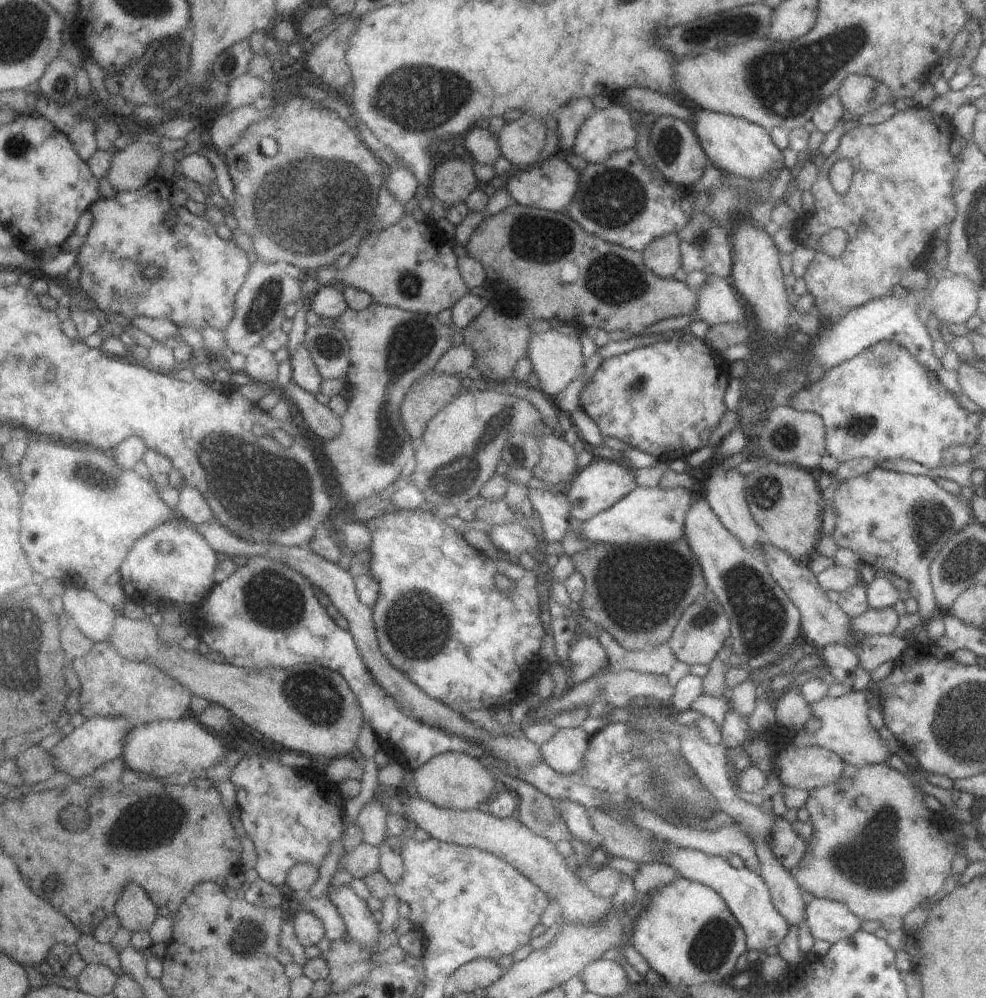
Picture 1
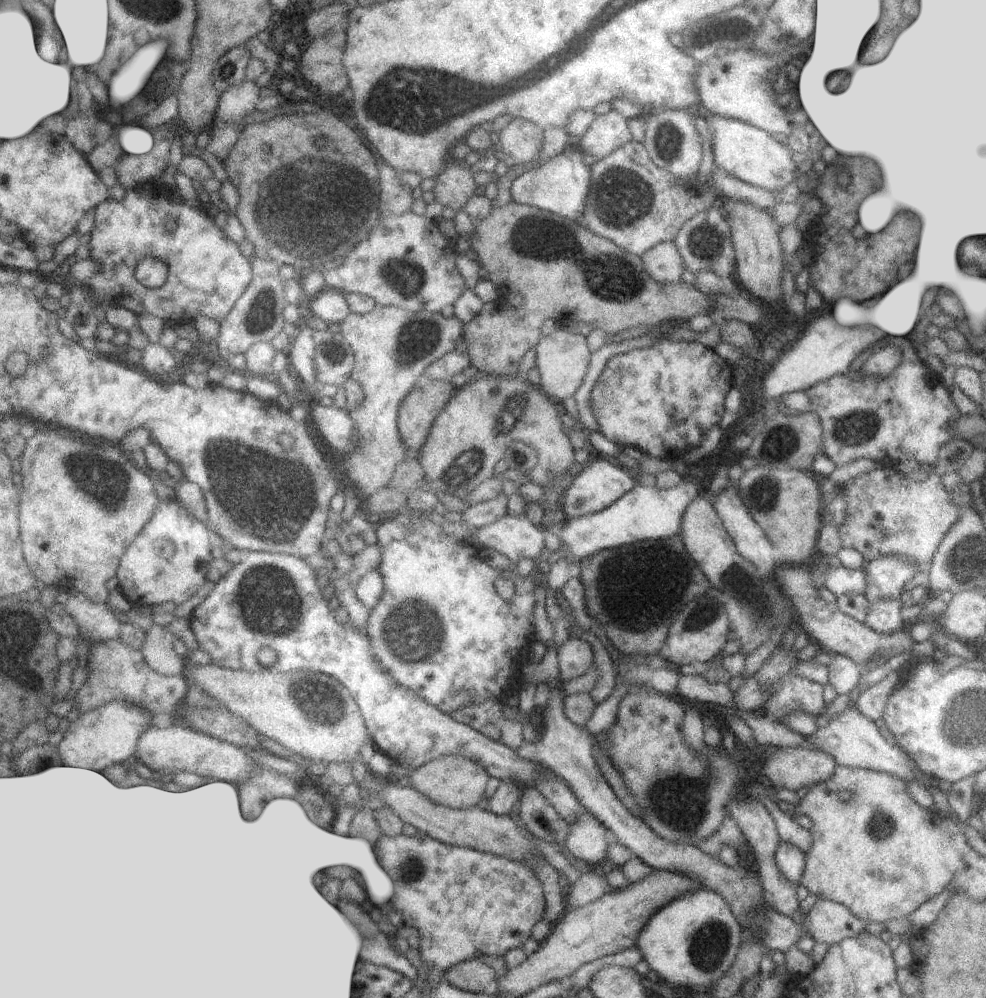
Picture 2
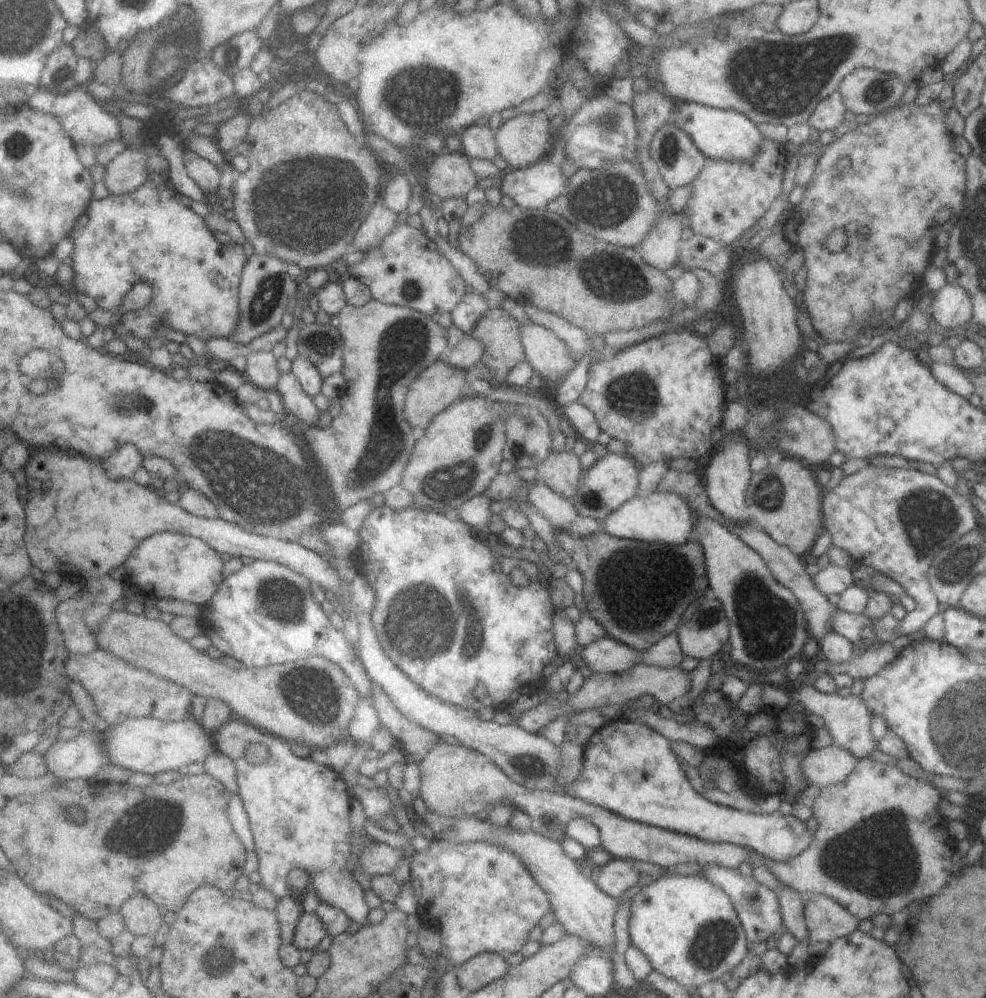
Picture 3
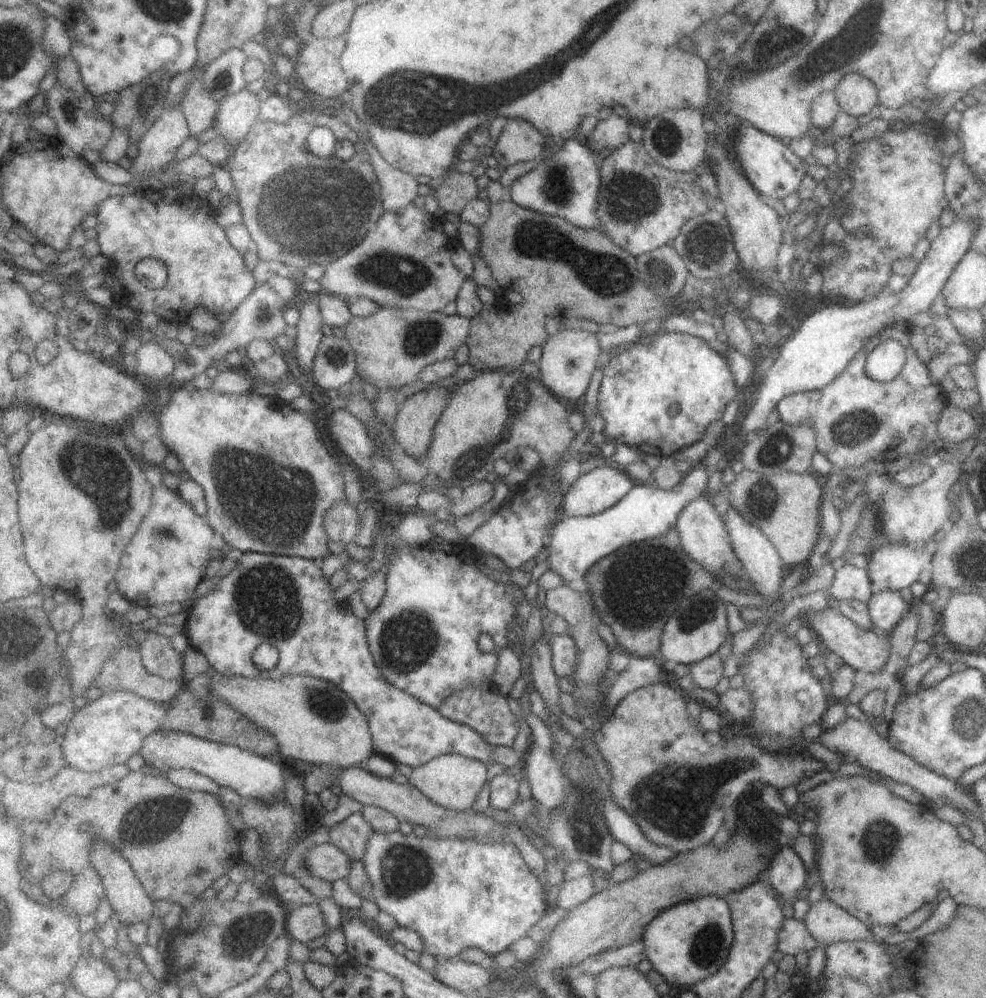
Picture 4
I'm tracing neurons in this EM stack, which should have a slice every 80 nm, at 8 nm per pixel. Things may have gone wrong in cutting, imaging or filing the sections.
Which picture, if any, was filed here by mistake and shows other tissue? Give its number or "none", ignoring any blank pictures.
none

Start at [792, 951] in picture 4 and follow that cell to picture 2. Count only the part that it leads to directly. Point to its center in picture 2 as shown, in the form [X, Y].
[567, 749]

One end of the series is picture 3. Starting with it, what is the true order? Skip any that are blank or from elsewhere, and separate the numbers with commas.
3, 1, 2, 4

